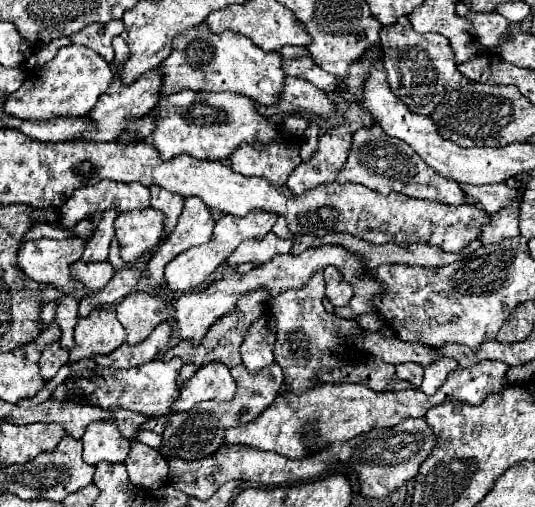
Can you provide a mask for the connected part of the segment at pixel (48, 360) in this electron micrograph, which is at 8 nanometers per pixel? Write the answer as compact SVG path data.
M54 341L52 345L44 347L42 349L42 355L40 355L40 361L38 361L38 367L40 367L40 377L44 381L50 381L56 371L68 361L68 349L60 347L58 341Z

